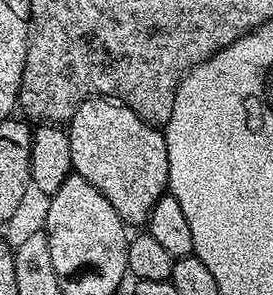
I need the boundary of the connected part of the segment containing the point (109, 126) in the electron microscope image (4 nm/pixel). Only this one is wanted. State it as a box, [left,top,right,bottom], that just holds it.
[66,98,168,227]

